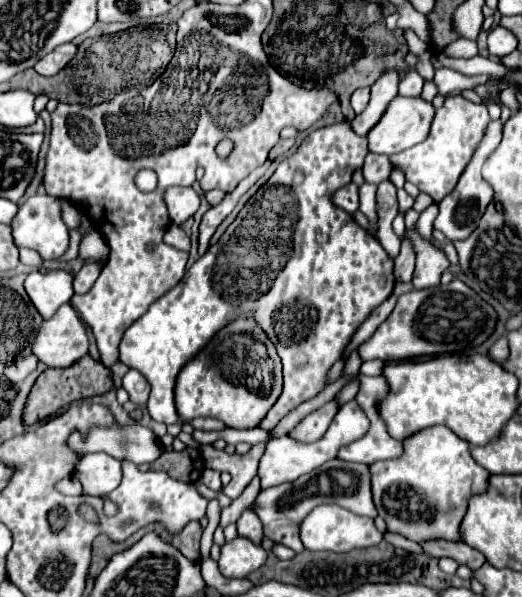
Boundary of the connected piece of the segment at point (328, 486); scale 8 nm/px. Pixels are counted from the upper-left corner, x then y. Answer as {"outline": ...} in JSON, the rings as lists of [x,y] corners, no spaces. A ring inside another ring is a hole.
{"outline":[[[334,458],[326,464],[322,464],[320,468],[316,468],[314,472],[300,476],[294,482],[286,482],[286,484],[278,484],[278,486],[260,490],[254,500],[254,512],[258,514],[258,518],[264,526],[264,536],[268,536],[272,542],[292,548],[294,552],[302,552],[304,546],[300,540],[300,524],[308,516],[308,512],[320,504],[338,504],[356,514],[374,518],[376,508],[374,508],[372,492],[370,492],[368,466],[342,462],[342,460]]]}

